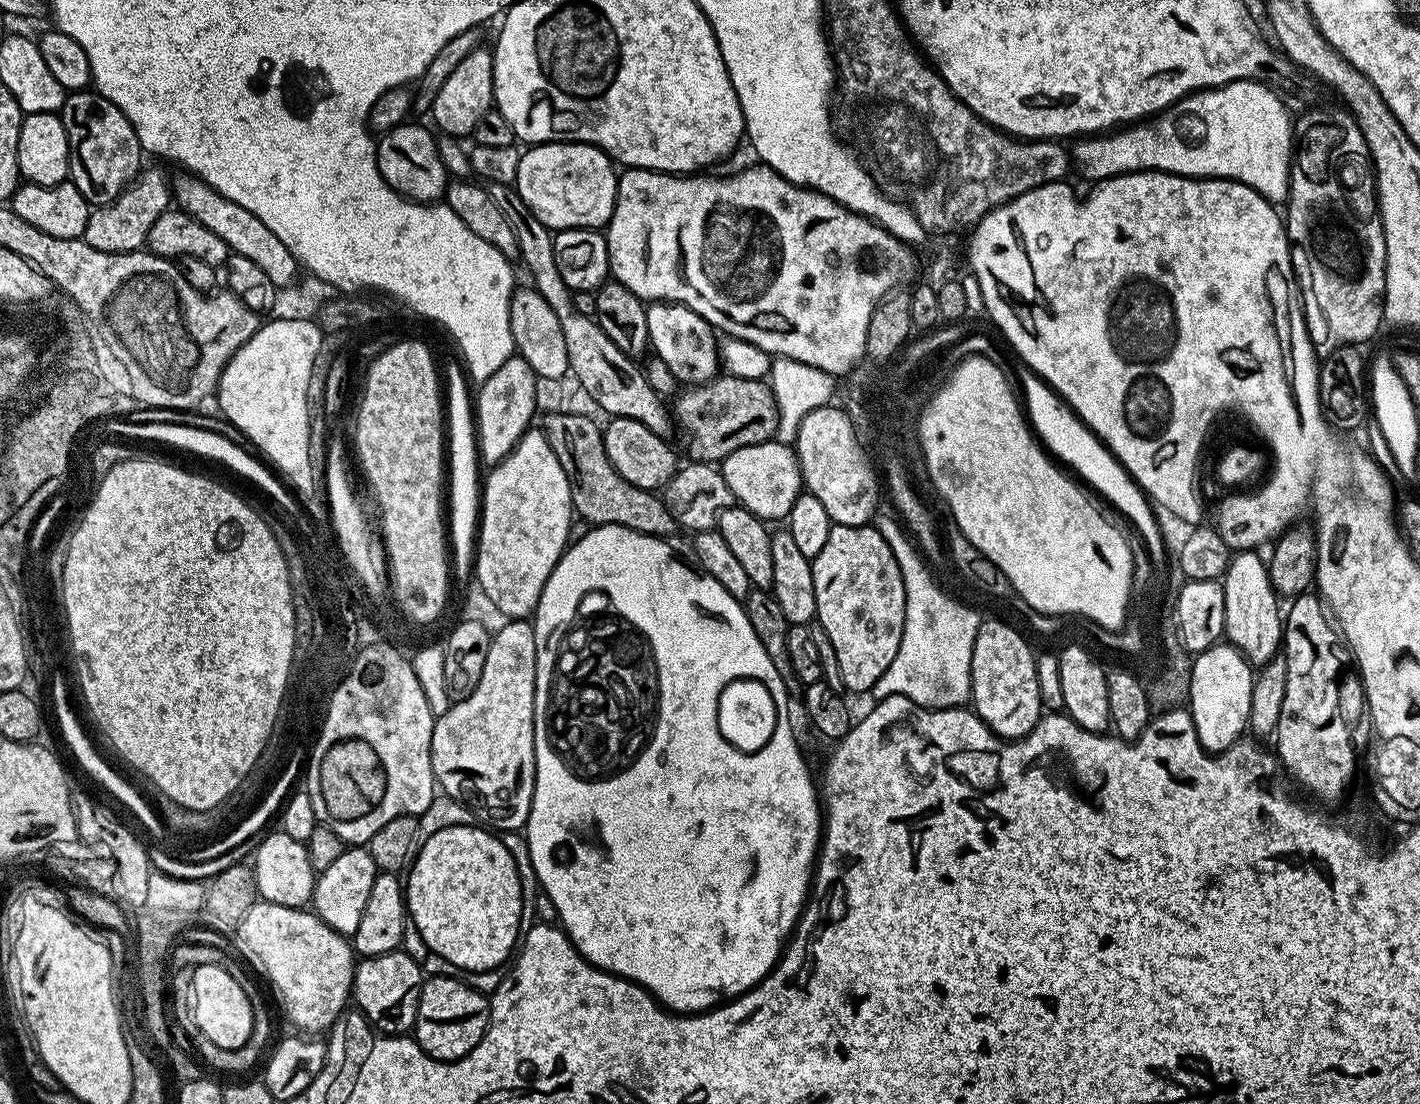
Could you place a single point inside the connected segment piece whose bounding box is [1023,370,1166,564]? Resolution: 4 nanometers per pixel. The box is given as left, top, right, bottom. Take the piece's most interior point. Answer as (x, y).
(1065, 435)

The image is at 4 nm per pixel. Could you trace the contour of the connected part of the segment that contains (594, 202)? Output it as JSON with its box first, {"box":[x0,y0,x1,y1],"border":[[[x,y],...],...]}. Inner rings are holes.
{"box":[514,142,618,230],"border":[[[557,142],[537,144],[527,151],[518,162],[514,187],[522,202],[530,206],[538,222],[545,224],[550,230],[600,230],[611,221],[612,212],[616,209],[618,172],[613,161],[602,149],[593,144]]]}

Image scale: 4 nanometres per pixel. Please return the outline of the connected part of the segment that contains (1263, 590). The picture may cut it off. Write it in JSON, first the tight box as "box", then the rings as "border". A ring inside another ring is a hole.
{"box":[1222,550,1284,666],"border":[[[1240,550],[1228,561],[1222,583],[1224,586],[1224,636],[1253,666],[1269,664],[1282,648],[1284,626],[1282,604],[1268,577],[1268,566],[1252,550]]]}

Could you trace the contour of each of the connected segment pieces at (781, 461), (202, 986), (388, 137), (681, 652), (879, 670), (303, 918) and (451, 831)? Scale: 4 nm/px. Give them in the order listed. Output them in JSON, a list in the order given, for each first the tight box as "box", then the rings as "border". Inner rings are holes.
[{"box":[722,438,802,522],"border":[[[775,438],[758,446],[742,446],[742,450],[734,450],[734,454],[722,461],[722,471],[726,486],[730,486],[732,491],[733,501],[765,522],[783,521],[802,494],[800,460],[796,457],[796,449]]]},{"box":[190,965,254,1050],"border":[[[218,965],[196,966],[190,987],[191,994],[190,1011],[198,1022],[198,1030],[202,1030],[202,1034],[206,1034],[206,1038],[210,1038],[214,1046],[222,1046],[222,1050],[238,1050],[244,1045],[246,1038],[250,1038],[250,1030],[254,1026],[253,997],[226,970]]]},{"box":[376,122,450,204],"border":[[[405,122],[383,133],[376,144],[376,161],[382,178],[392,187],[399,196],[413,200],[415,204],[435,204],[447,193],[450,183],[450,174],[440,157],[440,145],[437,137],[431,136],[420,124]]]},{"box":[526,524,822,1014],"border":[[[601,524],[588,531],[592,532],[586,533],[577,544],[575,541],[560,557],[534,613],[536,785],[526,825],[530,862],[534,862],[537,885],[542,892],[544,888],[549,902],[560,915],[559,927],[595,968],[641,984],[665,1008],[677,1014],[699,1014],[744,995],[763,982],[780,963],[810,895],[814,865],[822,843],[822,804],[818,799],[817,785],[816,788],[812,785],[808,764],[792,733],[792,720],[788,717],[790,697],[784,684],[768,687],[774,698],[776,725],[770,742],[766,742],[762,750],[738,750],[726,742],[722,727],[718,726],[718,722],[716,724],[716,712],[722,706],[720,695],[730,681],[768,682],[774,676],[770,658],[764,654],[762,642],[756,640],[754,626],[750,626],[742,614],[741,601],[733,600],[730,594],[726,594],[725,588],[718,586],[712,576],[703,575],[691,563],[688,565],[686,561],[679,560],[667,539],[648,536],[617,524]],[[636,672],[644,672],[644,712],[636,712],[636,704],[632,701],[636,696]],[[623,676],[624,688],[612,681]]]},{"box":[811,524,906,693],"border":[[[841,524],[832,525],[830,538],[826,538],[826,546],[822,546],[822,554],[811,557],[811,562],[814,574],[816,620],[820,621],[826,630],[830,646],[834,646],[844,688],[852,692],[871,693],[878,678],[886,674],[886,666],[894,662],[894,654],[898,654],[898,646],[902,642],[902,630],[906,618],[906,590],[902,574],[898,570],[898,562],[890,546],[886,546],[886,538],[882,538],[882,534],[875,526],[859,528]]]},{"box":[239,902,354,1033],"border":[[[257,902],[242,918],[239,936],[245,950],[268,975],[289,1022],[297,1024],[301,1033],[327,1033],[341,1019],[340,1011],[348,1000],[350,1004],[354,992],[354,948],[315,911]]]},{"box":[406,824,526,972],"border":[[[470,824],[440,828],[419,845],[407,869],[406,912],[433,957],[441,956],[464,972],[488,972],[499,964],[507,965],[521,939],[520,915],[524,912],[526,893],[520,888],[516,859],[506,850],[503,839],[491,831],[471,828]]]}]

